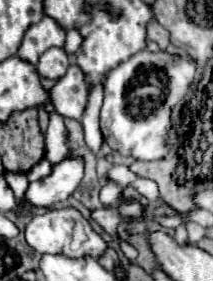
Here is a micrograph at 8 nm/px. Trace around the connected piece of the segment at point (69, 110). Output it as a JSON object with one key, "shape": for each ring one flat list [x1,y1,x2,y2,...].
{"shape":[[71,65,67,73,51,87,49,95,59,115,81,119,89,97,89,87,83,81,83,71,77,65]]}

